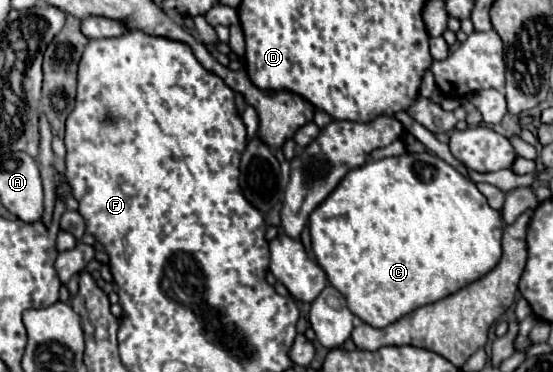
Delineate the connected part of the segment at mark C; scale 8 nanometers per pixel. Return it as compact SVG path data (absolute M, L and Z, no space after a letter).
M405 152L397 158L393 158L393 156L391 158L381 158L381 160L367 162L363 166L355 168L355 170L349 170L345 174L345 178L339 182L339 186L313 210L313 214L309 216L309 230L311 230L311 248L313 248L313 254L315 254L315 260L327 272L329 282L345 296L345 302L347 302L349 310L369 326L385 328L391 322L399 320L401 316L413 312L415 308L437 302L437 300L461 290L463 286L483 278L501 258L503 222L501 222L501 214L495 212L487 204L487 198L477 190L477 186L471 180L467 180L463 174L459 174L453 166L445 164L441 158L437 158L435 154L429 154L429 152L421 152L421 154Z

